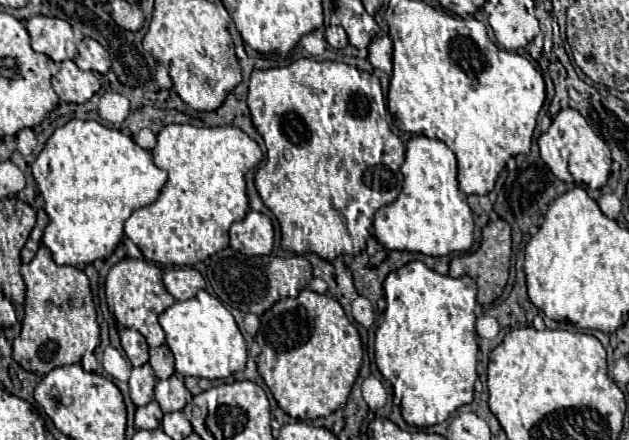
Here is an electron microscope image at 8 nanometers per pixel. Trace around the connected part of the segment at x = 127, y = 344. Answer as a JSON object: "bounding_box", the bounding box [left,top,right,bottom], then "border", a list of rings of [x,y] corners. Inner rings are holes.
{"bounding_box":[120,329,148,367],"border":[[[126,329],[120,335],[120,341],[122,341],[124,353],[128,355],[128,359],[130,359],[130,363],[134,367],[140,367],[140,365],[148,363],[148,343],[146,343],[146,339],[138,331]]]}

